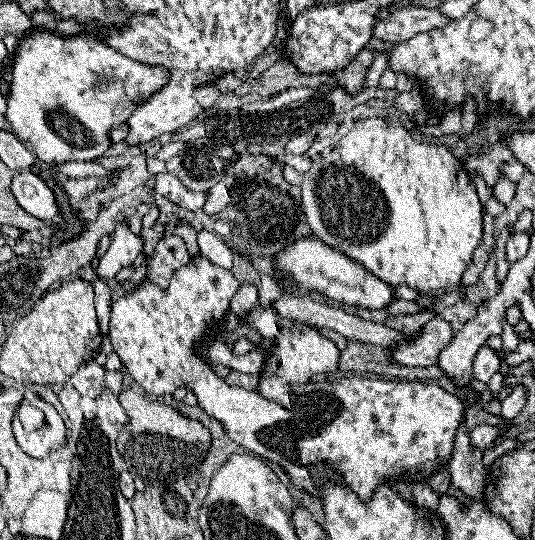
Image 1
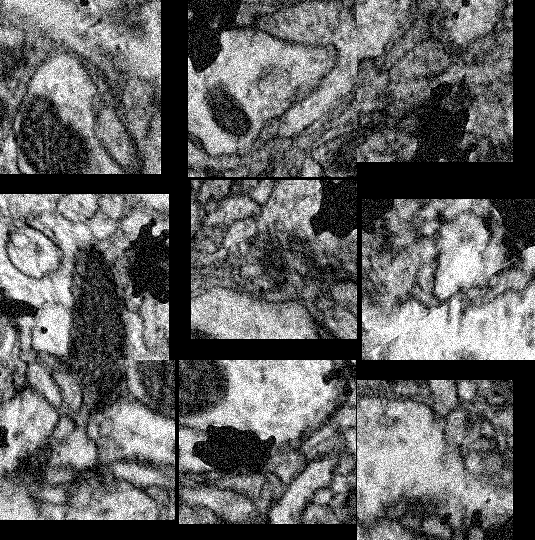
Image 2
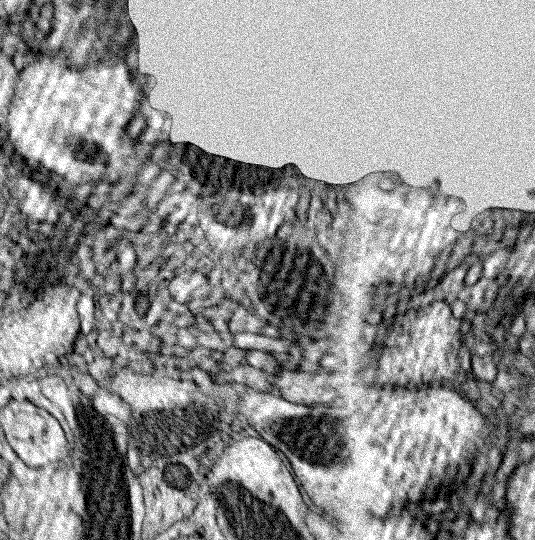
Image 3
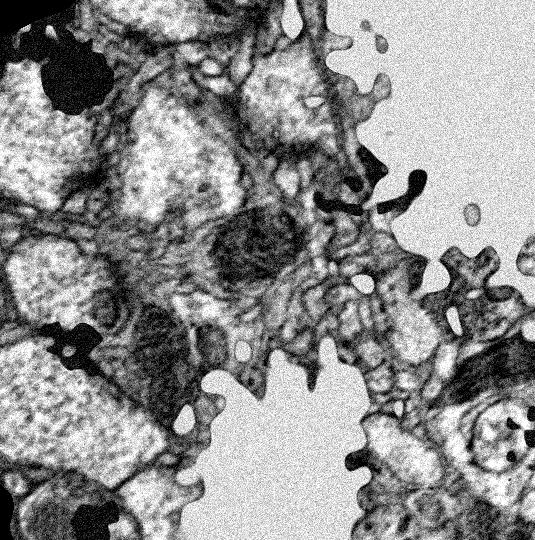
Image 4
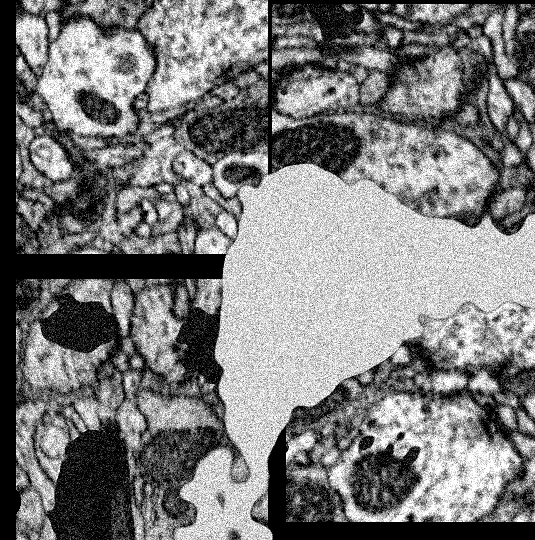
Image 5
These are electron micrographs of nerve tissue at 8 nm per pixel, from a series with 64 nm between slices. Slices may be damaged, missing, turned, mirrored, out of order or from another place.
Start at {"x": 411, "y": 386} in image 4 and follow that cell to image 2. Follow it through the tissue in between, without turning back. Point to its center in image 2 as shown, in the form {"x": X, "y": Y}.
{"x": 112, "y": 206}

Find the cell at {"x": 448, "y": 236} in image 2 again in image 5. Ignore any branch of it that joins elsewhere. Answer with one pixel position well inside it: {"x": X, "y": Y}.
{"x": 126, "y": 225}

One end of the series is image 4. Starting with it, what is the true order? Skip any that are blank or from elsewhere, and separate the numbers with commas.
4, 3, 5, 1, 2

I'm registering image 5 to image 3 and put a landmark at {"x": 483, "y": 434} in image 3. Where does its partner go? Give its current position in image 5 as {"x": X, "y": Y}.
{"x": 504, "y": 186}

